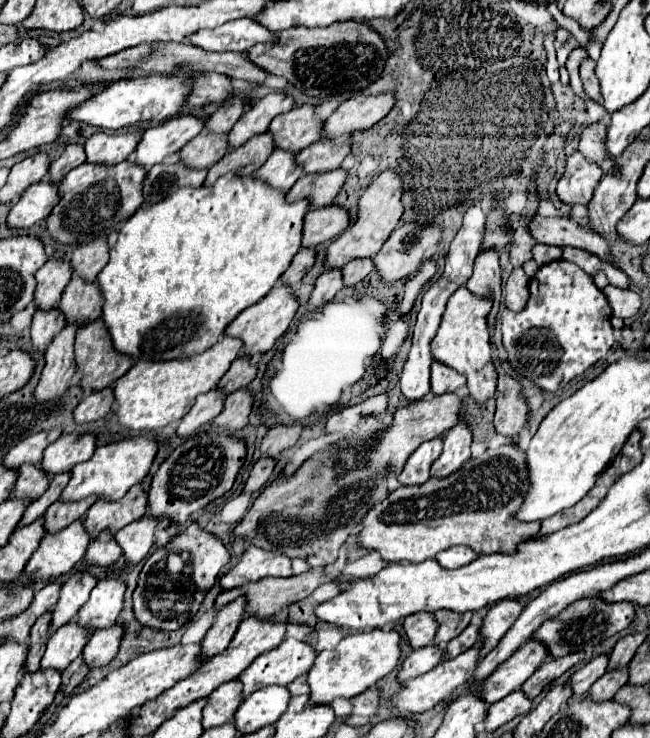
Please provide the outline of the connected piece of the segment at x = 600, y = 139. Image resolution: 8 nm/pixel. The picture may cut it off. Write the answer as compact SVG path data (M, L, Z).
M606 118L596 124L590 124L580 134L580 148L578 148L588 160L594 160L598 166L602 166L604 172L606 168L614 168L616 162L616 158L610 158L606 154L606 130L608 130Z

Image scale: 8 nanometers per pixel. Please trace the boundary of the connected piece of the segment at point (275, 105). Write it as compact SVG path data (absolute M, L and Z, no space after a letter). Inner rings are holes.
M282 92L268 94L266 98L262 98L260 102L256 102L248 112L244 112L240 116L240 120L228 132L228 146L230 146L230 150L242 146L252 136L266 132L268 126L270 126L270 122L278 114L290 112L290 108L294 108L294 100L290 96L286 96L286 94L282 94Z

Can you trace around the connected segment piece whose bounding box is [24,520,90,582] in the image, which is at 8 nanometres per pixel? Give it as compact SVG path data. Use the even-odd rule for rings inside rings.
M76 520L56 534L46 534L40 542L40 548L32 554L24 568L28 580L54 580L62 574L68 574L86 554L88 542L90 536L82 528L82 520Z

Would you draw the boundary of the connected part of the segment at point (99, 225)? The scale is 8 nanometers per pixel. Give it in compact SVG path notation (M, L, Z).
M130 160L120 162L116 166L104 164L80 164L70 170L64 180L58 184L58 204L46 218L48 234L54 242L62 246L86 244L98 236L110 234L114 228L122 226L142 204L142 180L146 170L142 166L132 164Z

